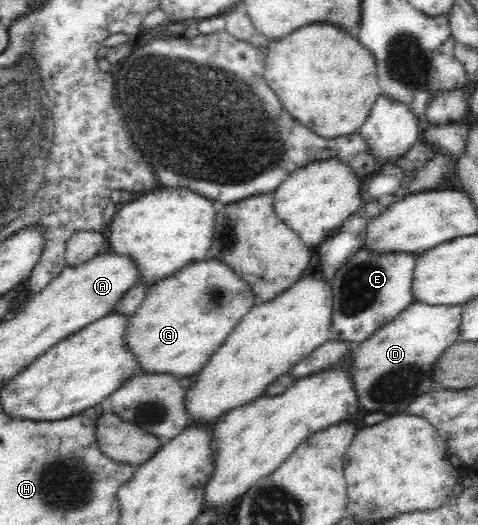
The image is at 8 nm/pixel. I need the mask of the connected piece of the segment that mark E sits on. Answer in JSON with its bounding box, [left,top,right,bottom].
[329,246,416,344]

